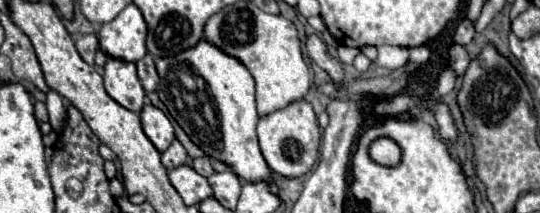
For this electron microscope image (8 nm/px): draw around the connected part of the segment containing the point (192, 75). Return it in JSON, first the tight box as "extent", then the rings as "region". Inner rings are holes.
{"extent":[156,36,280,194],"region":[[[204,36],[196,46],[176,56],[156,58],[156,70],[160,76],[158,96],[188,138],[208,158],[226,164],[240,178],[240,184],[266,182],[272,194],[280,194],[280,186],[276,184],[258,146],[258,112],[250,70],[238,58],[226,54]]]}

